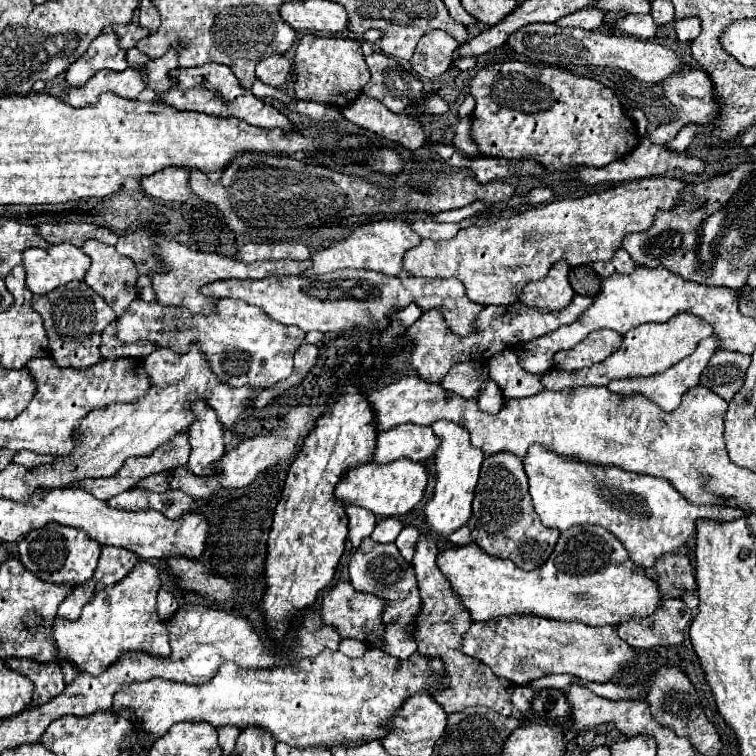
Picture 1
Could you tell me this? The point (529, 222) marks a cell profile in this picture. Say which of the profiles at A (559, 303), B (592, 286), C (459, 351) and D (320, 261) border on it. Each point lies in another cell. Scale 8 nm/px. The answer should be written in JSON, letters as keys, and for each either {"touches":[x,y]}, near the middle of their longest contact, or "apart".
{"A":{"touches":[546,274]},"B":{"touches":[580,265]},"C":{"touches":[501,305]},"D":{"touches":[408,250]}}

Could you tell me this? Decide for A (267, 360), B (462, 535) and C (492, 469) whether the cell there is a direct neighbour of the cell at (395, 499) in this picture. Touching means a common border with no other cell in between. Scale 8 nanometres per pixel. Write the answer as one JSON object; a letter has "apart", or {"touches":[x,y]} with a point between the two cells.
{"A":"apart","B":"apart","C":"apart"}

